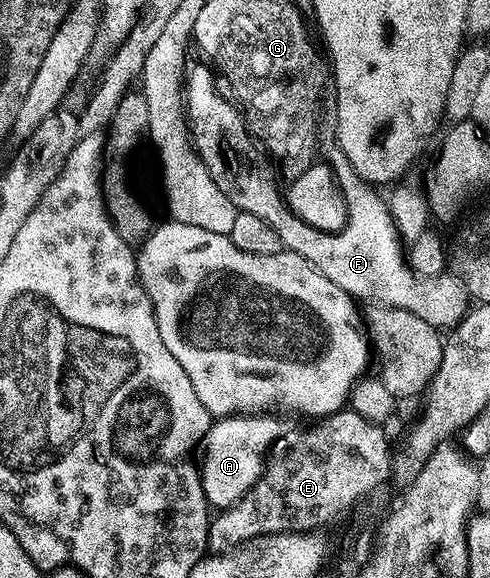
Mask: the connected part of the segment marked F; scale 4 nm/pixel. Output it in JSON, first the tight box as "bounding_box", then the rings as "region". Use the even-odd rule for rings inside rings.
{"bounding_box":[298,143,471,328],"region":[[[338,143],[333,146],[333,163],[328,166],[334,177],[337,178],[338,186],[345,197],[348,214],[346,224],[340,231],[333,233],[333,244],[329,244],[333,248],[299,248],[298,255],[303,260],[310,262],[319,272],[323,272],[323,276],[327,276],[327,280],[331,280],[331,284],[343,288],[343,292],[347,292],[354,299],[366,298],[366,303],[369,304],[403,308],[423,320],[427,320],[427,324],[438,328],[458,326],[471,309],[471,299],[469,293],[465,291],[461,279],[449,272],[439,274],[436,278],[424,280],[414,274],[407,261],[402,238],[397,234],[396,226],[392,222],[392,214],[386,199],[384,197],[377,198],[376,192],[373,191],[376,189],[370,183],[363,181],[355,172],[355,168],[351,168],[347,156],[343,156],[343,148],[339,148]]]}

